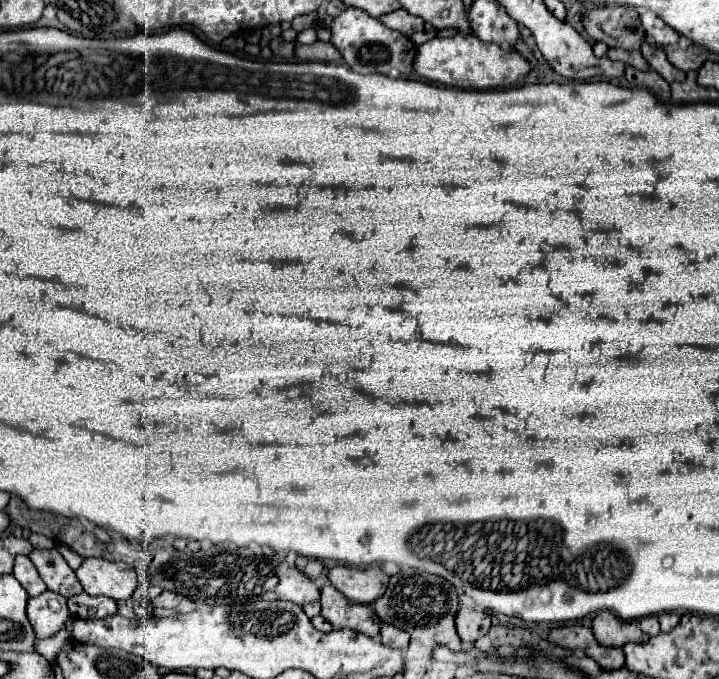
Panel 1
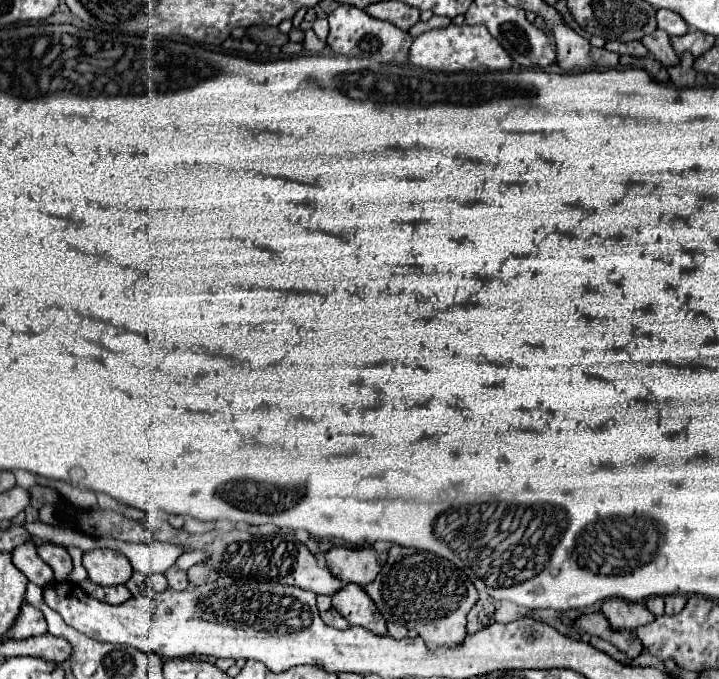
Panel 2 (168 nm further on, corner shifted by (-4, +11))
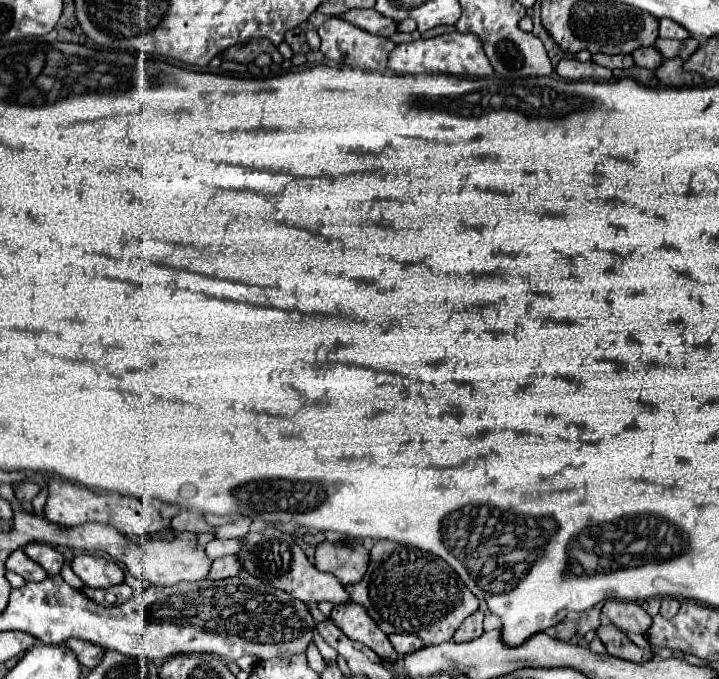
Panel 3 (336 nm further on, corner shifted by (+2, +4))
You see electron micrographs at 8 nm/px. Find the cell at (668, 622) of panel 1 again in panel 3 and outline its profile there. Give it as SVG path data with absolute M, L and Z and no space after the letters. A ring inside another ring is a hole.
M665 597L665 599L661 601L661 615L663 615L665 619L675 617L675 615L677 615L677 611L679 611L679 601L677 601L677 599Z

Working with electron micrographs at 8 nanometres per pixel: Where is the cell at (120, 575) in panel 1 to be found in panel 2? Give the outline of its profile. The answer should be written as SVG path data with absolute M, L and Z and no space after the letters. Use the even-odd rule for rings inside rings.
M107 548L91 550L91 552L83 554L83 566L85 566L89 578L101 586L125 584L133 574L133 568L123 554L119 554L115 550L107 550Z

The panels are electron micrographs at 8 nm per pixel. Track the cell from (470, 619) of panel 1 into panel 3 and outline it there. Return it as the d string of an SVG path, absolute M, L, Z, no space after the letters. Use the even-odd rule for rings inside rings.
M475 611L473 615L469 615L469 617L461 623L461 627L457 629L453 641L463 643L463 641L469 641L469 639L477 639L483 631L485 631L485 629L483 629L483 613L481 613L481 611Z

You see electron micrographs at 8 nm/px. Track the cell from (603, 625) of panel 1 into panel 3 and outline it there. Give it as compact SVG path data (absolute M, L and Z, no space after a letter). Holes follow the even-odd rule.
M607 601L603 605L603 615L619 627L623 633L645 633L651 627L651 617L637 603L625 601Z

